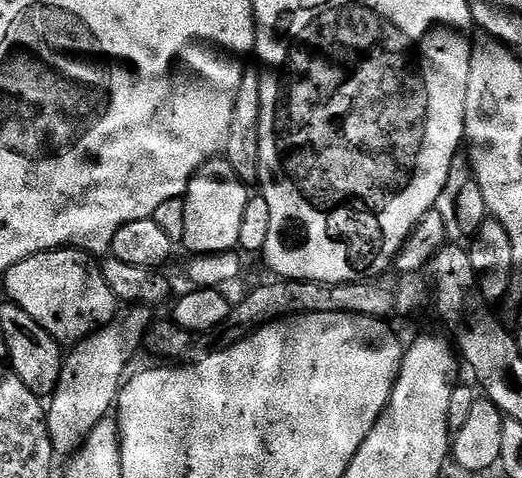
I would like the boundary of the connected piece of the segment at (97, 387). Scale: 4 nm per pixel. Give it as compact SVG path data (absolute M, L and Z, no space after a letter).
M134 305L127 311L130 312L126 316L123 314L115 318L114 322L107 323L102 330L73 344L65 356L60 381L49 400L46 412L48 433L52 437L55 456L75 455L92 433L92 429L96 429L96 425L100 425L100 421L115 410L118 393L122 390L124 376L127 374L126 366L133 361L134 354L140 351L142 339L152 322L149 307Z

